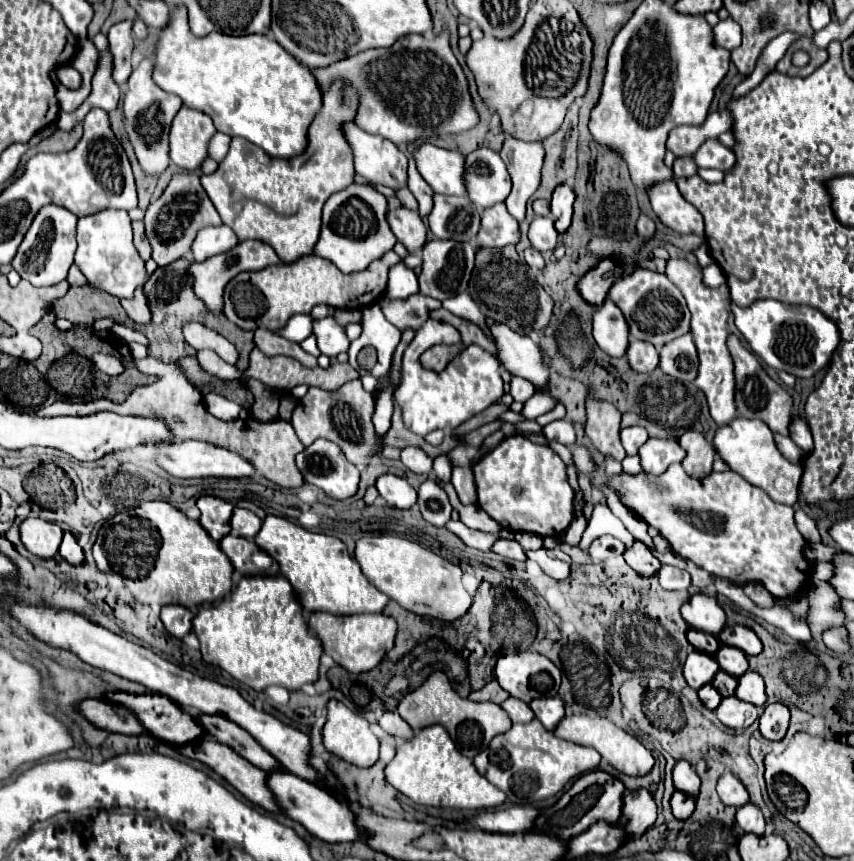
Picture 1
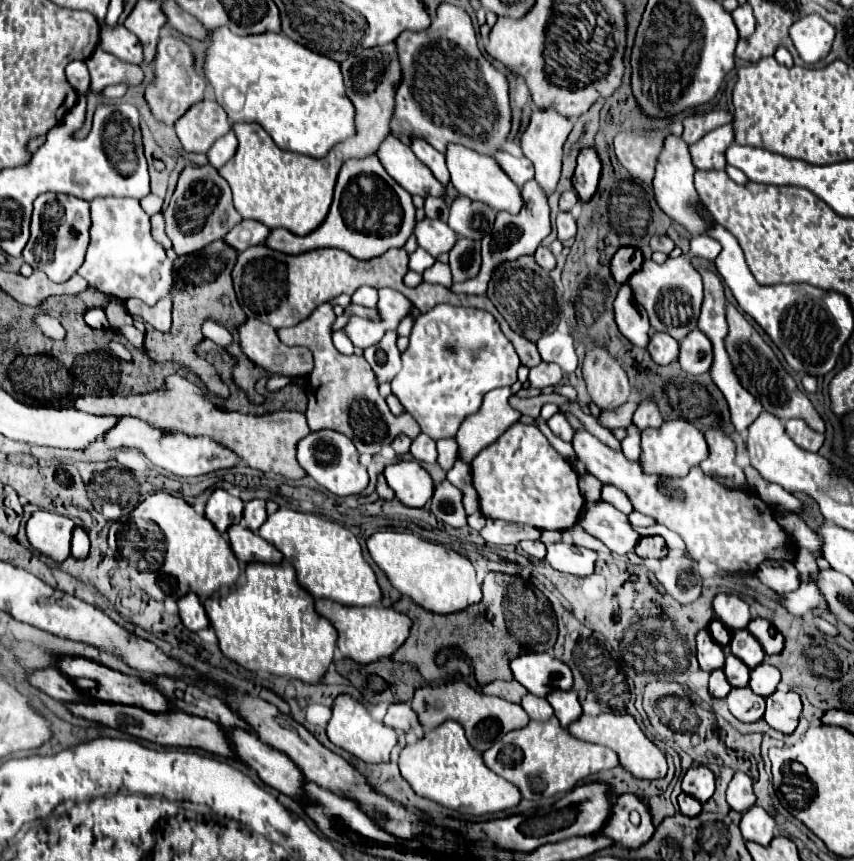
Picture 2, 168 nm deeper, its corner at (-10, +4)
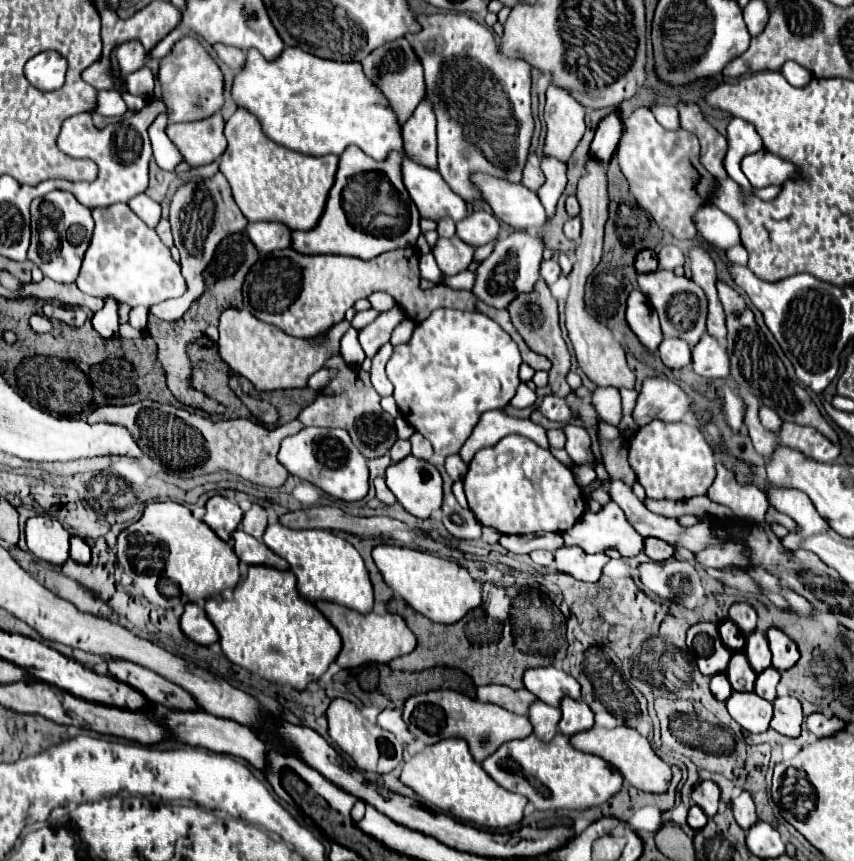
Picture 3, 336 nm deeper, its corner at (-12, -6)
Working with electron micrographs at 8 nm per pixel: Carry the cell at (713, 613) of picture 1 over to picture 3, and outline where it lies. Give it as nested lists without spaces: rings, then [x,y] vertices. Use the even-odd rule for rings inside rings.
[[[735,603],[729,609],[729,621],[733,621],[737,627],[741,627],[741,631],[745,635],[749,635],[751,631],[755,631],[757,625],[757,613],[751,605],[747,603]]]

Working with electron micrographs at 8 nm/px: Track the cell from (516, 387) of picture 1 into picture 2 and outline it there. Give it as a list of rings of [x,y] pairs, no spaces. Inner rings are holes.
[[[539,363],[537,367],[531,369],[529,381],[531,381],[531,387],[539,387],[539,389],[557,385],[563,381],[563,371],[557,363]]]

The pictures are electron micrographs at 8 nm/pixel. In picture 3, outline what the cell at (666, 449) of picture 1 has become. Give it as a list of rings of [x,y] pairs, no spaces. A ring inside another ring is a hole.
[[[651,421],[629,439],[629,445],[629,463],[647,497],[669,501],[691,499],[705,495],[715,479],[715,455],[699,427],[687,423]]]

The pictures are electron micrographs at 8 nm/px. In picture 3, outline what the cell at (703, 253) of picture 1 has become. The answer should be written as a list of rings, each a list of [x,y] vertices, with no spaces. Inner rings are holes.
[[[673,271],[643,273],[637,277],[637,283],[639,291],[643,291],[643,295],[649,299],[651,307],[659,315],[663,337],[683,339],[693,347],[705,333],[705,319],[707,319],[707,299],[701,287],[687,277],[677,277]]]

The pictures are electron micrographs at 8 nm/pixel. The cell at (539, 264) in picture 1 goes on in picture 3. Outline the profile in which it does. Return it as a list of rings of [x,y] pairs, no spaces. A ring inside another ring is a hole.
[[[555,259],[541,263],[541,277],[547,281],[547,285],[553,285],[559,279],[559,275],[561,275],[561,267]]]

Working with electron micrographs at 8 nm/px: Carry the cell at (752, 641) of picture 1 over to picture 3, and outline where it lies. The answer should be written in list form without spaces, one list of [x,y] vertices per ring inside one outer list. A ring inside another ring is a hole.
[[[767,629],[767,641],[769,641],[769,647],[771,647],[771,653],[773,653],[773,667],[777,671],[785,671],[785,669],[791,669],[797,659],[799,659],[799,651],[797,651],[797,645],[793,639],[789,639],[781,629]]]

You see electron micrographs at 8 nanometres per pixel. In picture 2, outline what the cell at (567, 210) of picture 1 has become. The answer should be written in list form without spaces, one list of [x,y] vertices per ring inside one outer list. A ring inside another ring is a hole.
[[[595,147],[581,149],[577,159],[577,169],[573,175],[573,187],[583,201],[587,201],[595,193],[599,175],[601,175],[601,159]]]

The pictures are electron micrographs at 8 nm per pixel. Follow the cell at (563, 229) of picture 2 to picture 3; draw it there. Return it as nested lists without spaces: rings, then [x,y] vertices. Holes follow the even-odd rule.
[[[579,217],[569,219],[569,221],[565,223],[565,227],[563,227],[563,233],[565,233],[565,237],[567,237],[567,239],[577,241],[577,239],[579,239],[579,235],[581,235],[581,221],[579,221]]]

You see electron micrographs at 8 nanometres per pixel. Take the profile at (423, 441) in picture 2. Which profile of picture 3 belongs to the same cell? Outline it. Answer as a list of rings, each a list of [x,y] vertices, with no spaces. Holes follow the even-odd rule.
[[[413,433],[409,441],[411,441],[411,445],[413,445],[413,451],[411,451],[411,453],[413,453],[417,459],[431,459],[433,447],[431,447],[431,443],[429,443],[423,435]]]

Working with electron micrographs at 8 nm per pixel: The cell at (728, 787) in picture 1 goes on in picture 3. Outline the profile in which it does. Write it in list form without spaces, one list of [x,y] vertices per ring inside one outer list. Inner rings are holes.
[[[743,791],[741,795],[737,795],[731,801],[731,809],[735,815],[735,821],[747,831],[751,825],[757,823],[757,815],[755,815],[755,803],[751,799],[751,795],[747,791]]]

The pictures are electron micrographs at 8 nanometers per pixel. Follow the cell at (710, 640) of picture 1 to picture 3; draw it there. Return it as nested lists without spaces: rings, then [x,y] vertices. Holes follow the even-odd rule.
[[[731,621],[719,623],[719,635],[721,635],[727,649],[731,649],[731,651],[743,649],[745,635],[743,635],[743,631],[739,631],[739,627],[735,627],[735,623],[731,623]]]

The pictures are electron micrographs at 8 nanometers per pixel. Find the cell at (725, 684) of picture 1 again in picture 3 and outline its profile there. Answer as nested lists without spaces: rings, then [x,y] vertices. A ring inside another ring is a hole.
[[[735,651],[731,655],[729,667],[727,667],[727,677],[735,691],[753,691],[757,673],[751,671],[751,665],[747,663],[747,657],[743,655],[743,651]]]

